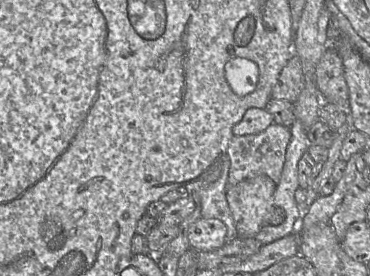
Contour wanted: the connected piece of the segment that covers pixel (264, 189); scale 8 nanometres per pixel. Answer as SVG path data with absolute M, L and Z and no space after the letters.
M258 175L230 186L226 200L232 213L238 238L254 238L267 224L277 184L266 175Z

